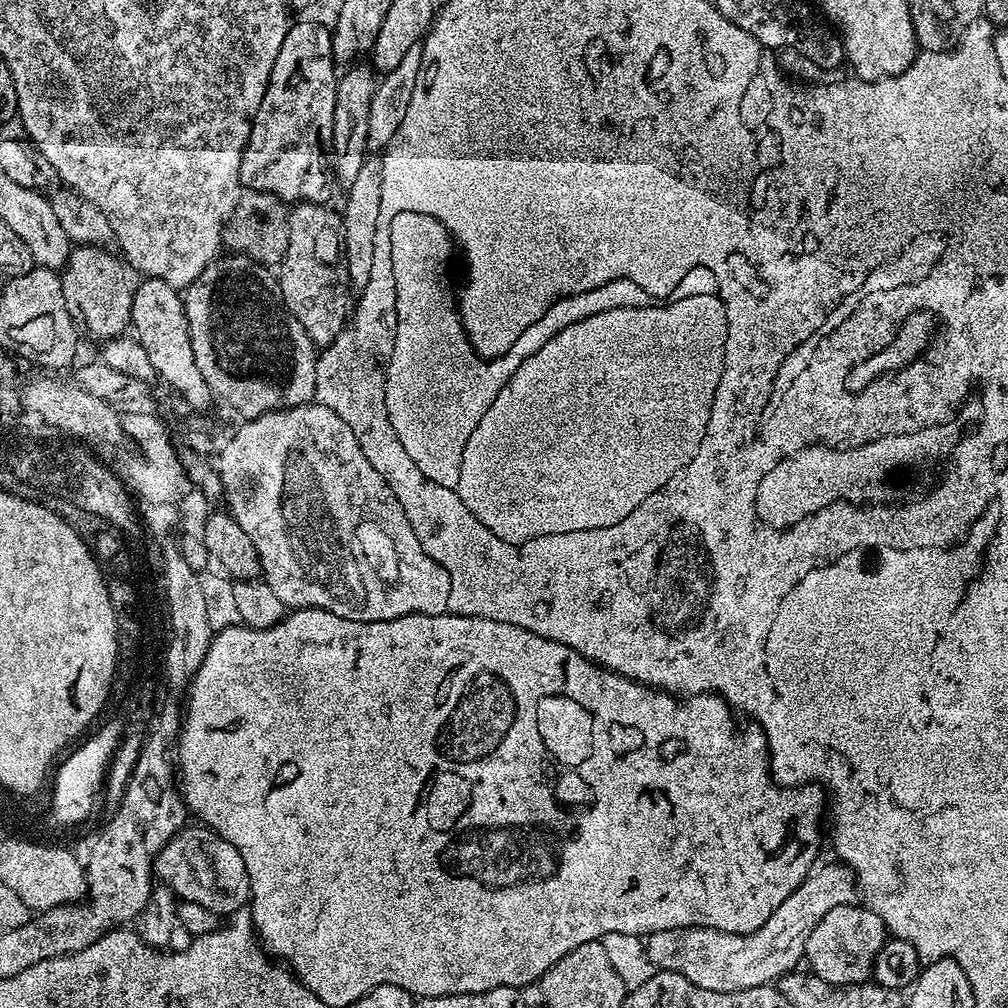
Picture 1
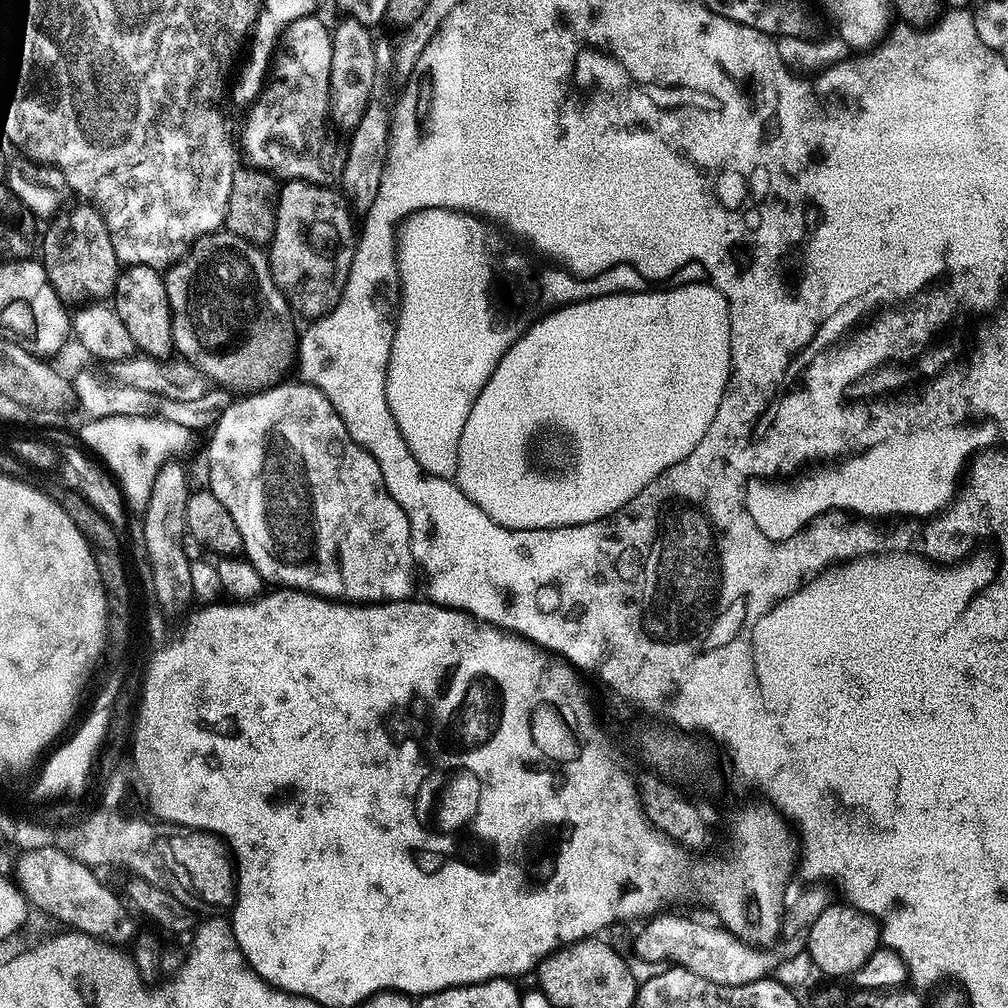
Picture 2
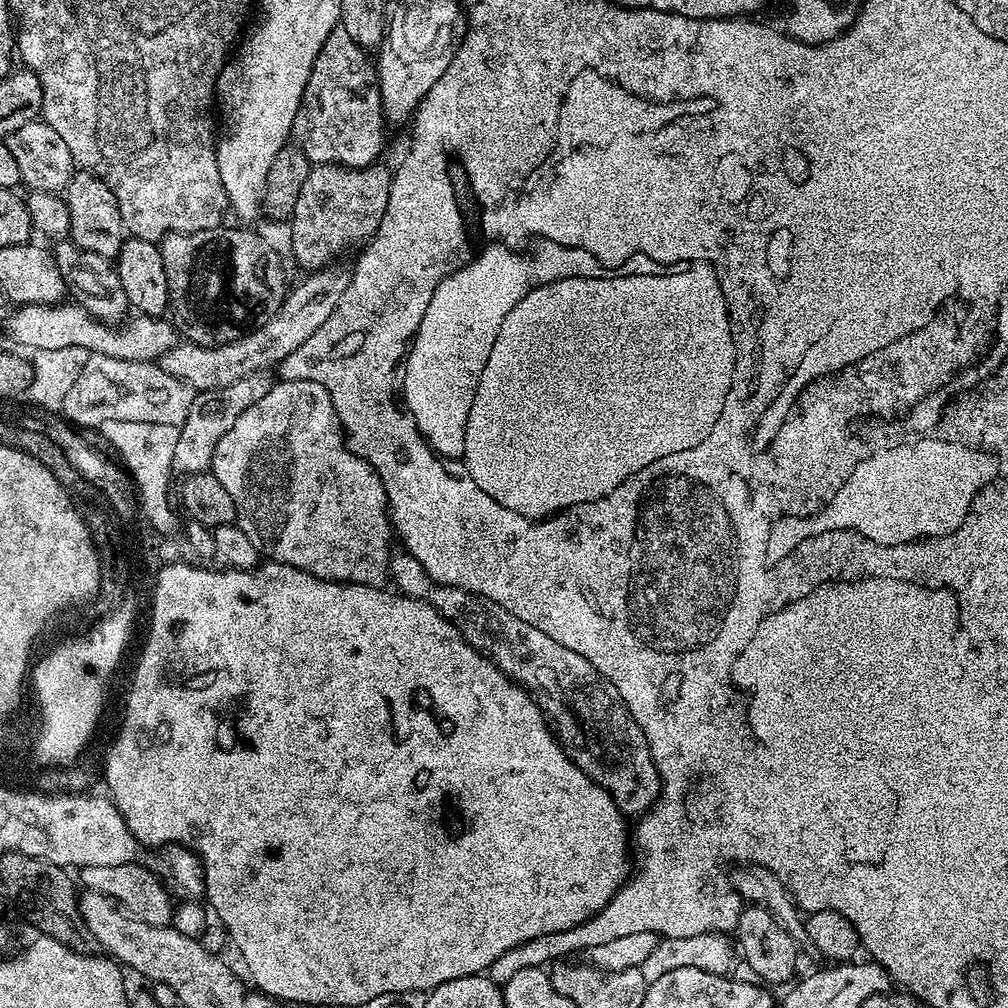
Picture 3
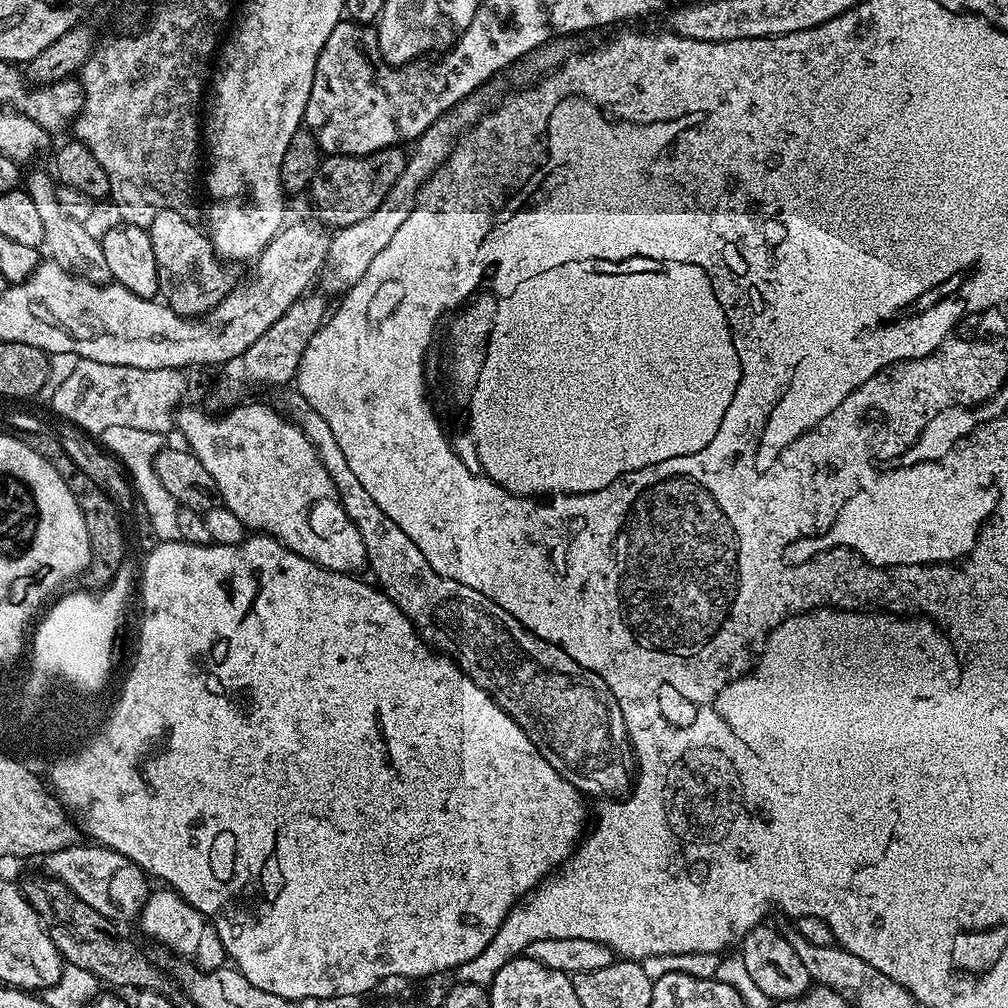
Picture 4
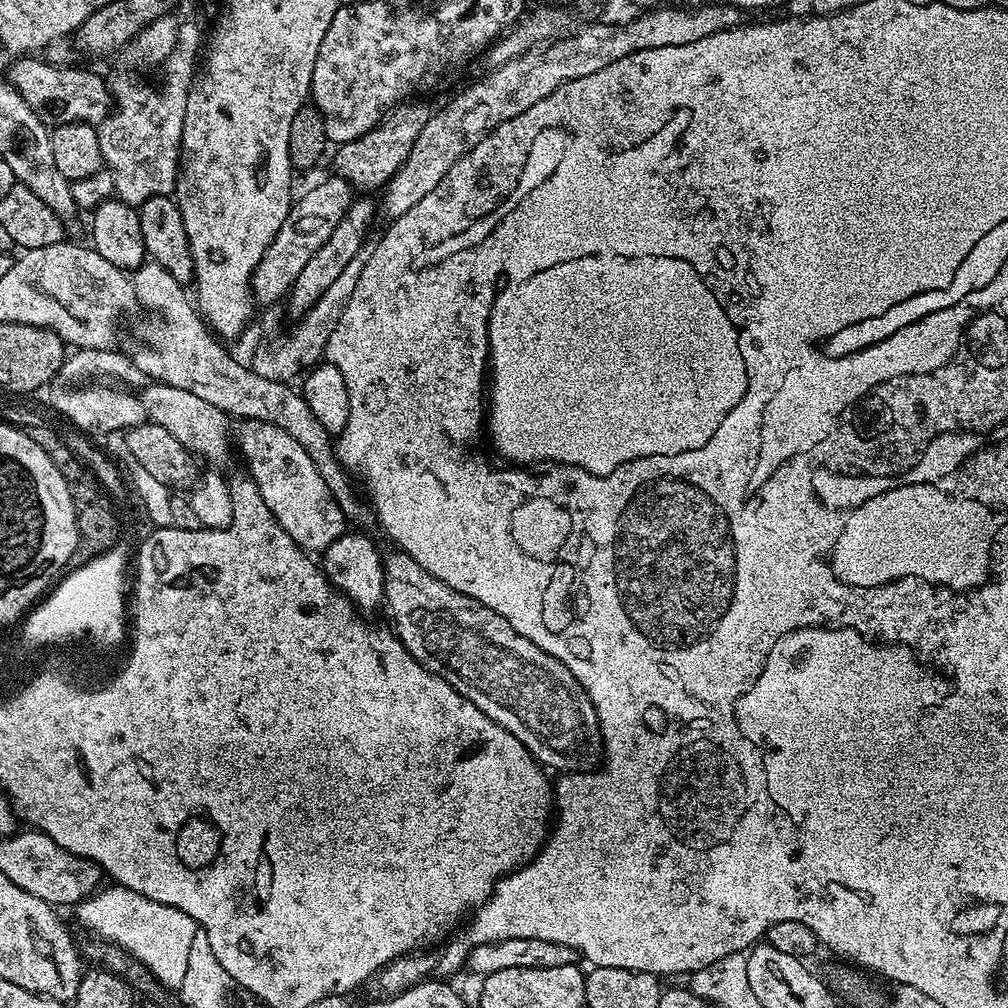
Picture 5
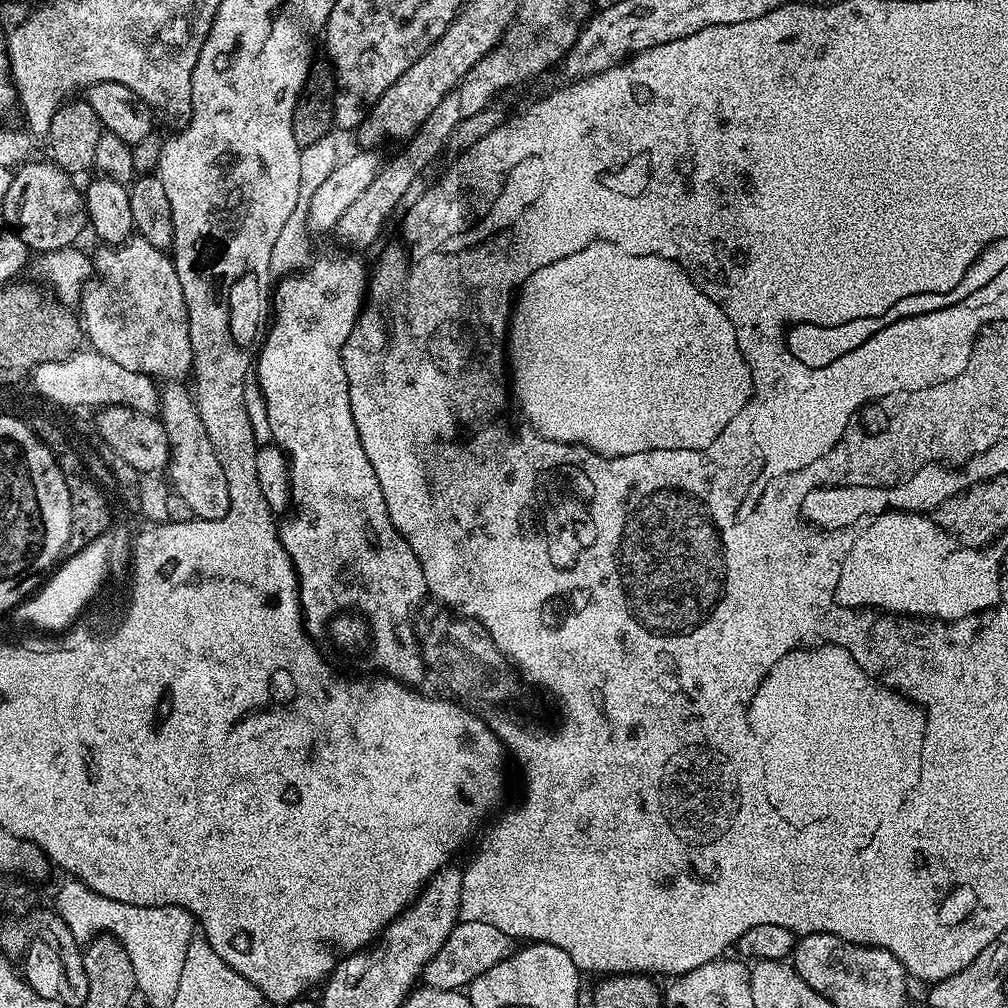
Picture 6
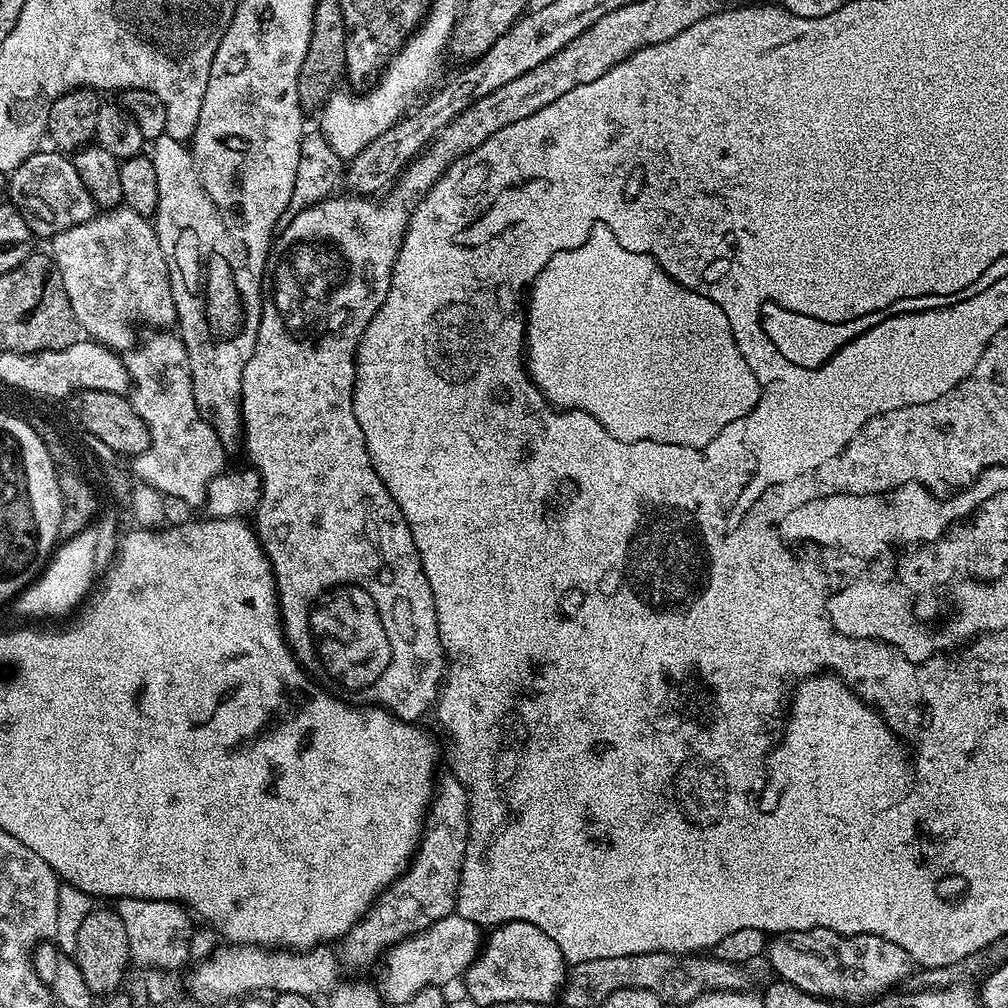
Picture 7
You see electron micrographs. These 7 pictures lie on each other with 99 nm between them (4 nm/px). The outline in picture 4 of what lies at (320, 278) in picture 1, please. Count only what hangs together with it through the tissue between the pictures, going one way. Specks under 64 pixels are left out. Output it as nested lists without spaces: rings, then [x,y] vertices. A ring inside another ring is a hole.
[[[400,146],[383,148],[365,156],[329,156],[321,159],[315,178],[312,179],[310,197],[316,207],[315,215],[333,229],[344,228],[347,224],[362,222],[366,214],[374,214],[382,204],[382,198],[390,192],[390,186],[398,182],[406,159],[405,149]]]

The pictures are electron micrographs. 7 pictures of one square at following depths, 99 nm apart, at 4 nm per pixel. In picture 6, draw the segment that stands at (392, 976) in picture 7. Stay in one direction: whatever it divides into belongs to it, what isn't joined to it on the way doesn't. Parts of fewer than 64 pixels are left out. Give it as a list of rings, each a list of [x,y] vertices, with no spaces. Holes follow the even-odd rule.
[[[460,920],[454,930],[450,930],[450,938],[442,942],[442,948],[434,958],[424,968],[422,977],[423,983],[429,988],[438,990],[457,990],[467,989],[478,974],[486,974],[490,966],[498,966],[514,950],[513,937],[502,934],[502,930],[497,930],[495,926],[486,926],[486,922],[466,922]]]

